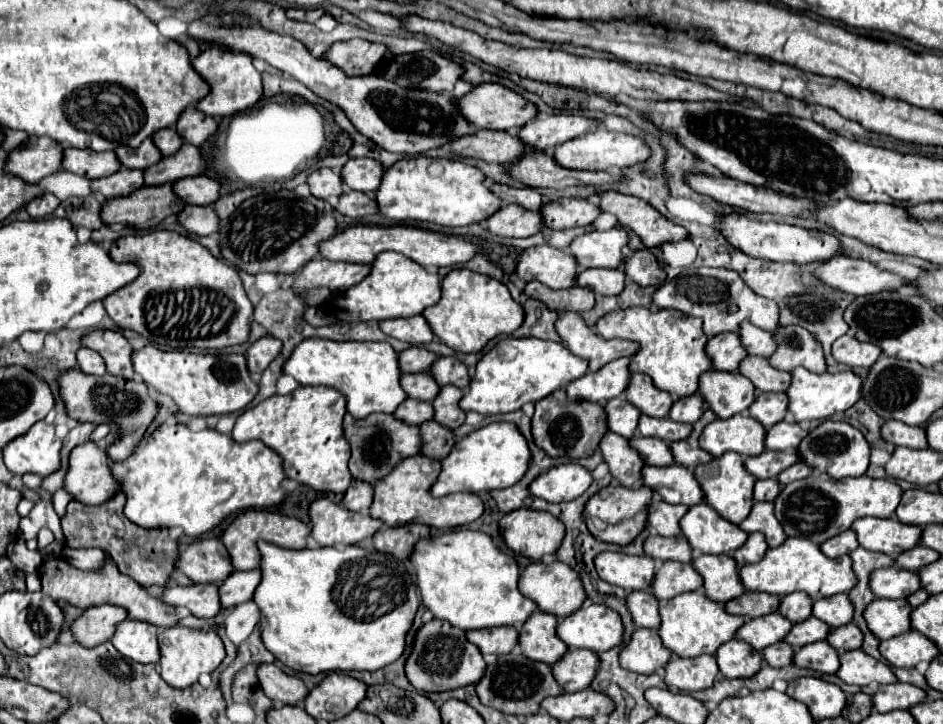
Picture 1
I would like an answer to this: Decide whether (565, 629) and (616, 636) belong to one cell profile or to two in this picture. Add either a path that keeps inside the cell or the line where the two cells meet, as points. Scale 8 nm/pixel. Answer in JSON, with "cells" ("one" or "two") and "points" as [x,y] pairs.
{"cells":"one","points":[[584,624],[610,636]]}

